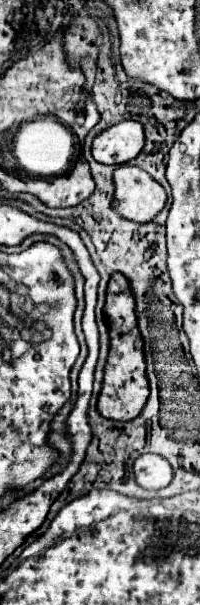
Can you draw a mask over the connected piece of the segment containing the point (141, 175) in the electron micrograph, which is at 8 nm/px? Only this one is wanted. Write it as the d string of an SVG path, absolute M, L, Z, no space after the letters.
M121 165L113 173L115 199L113 209L131 221L147 223L151 221L167 201L163 185L155 183L147 171L131 165Z

